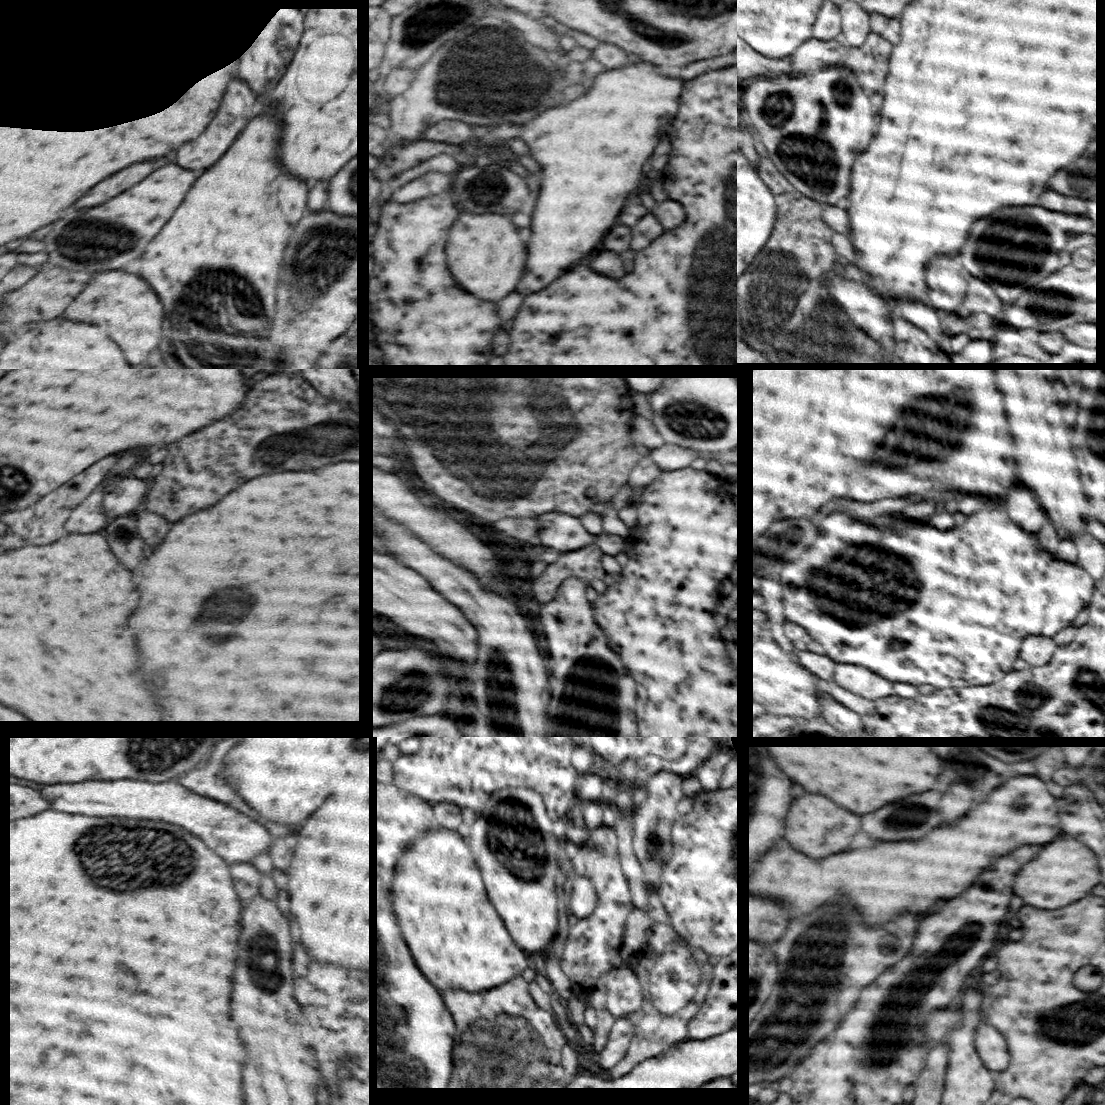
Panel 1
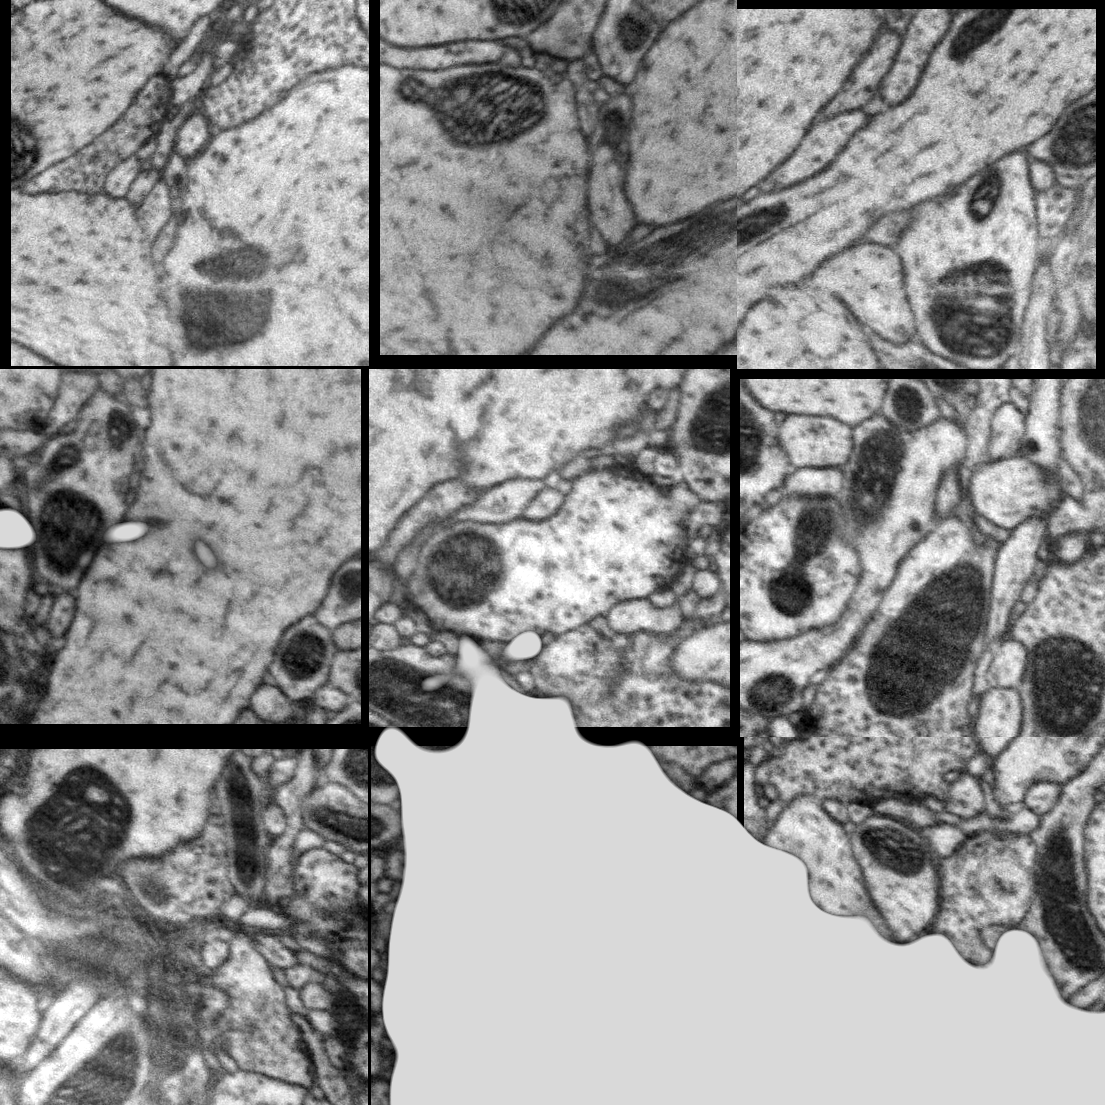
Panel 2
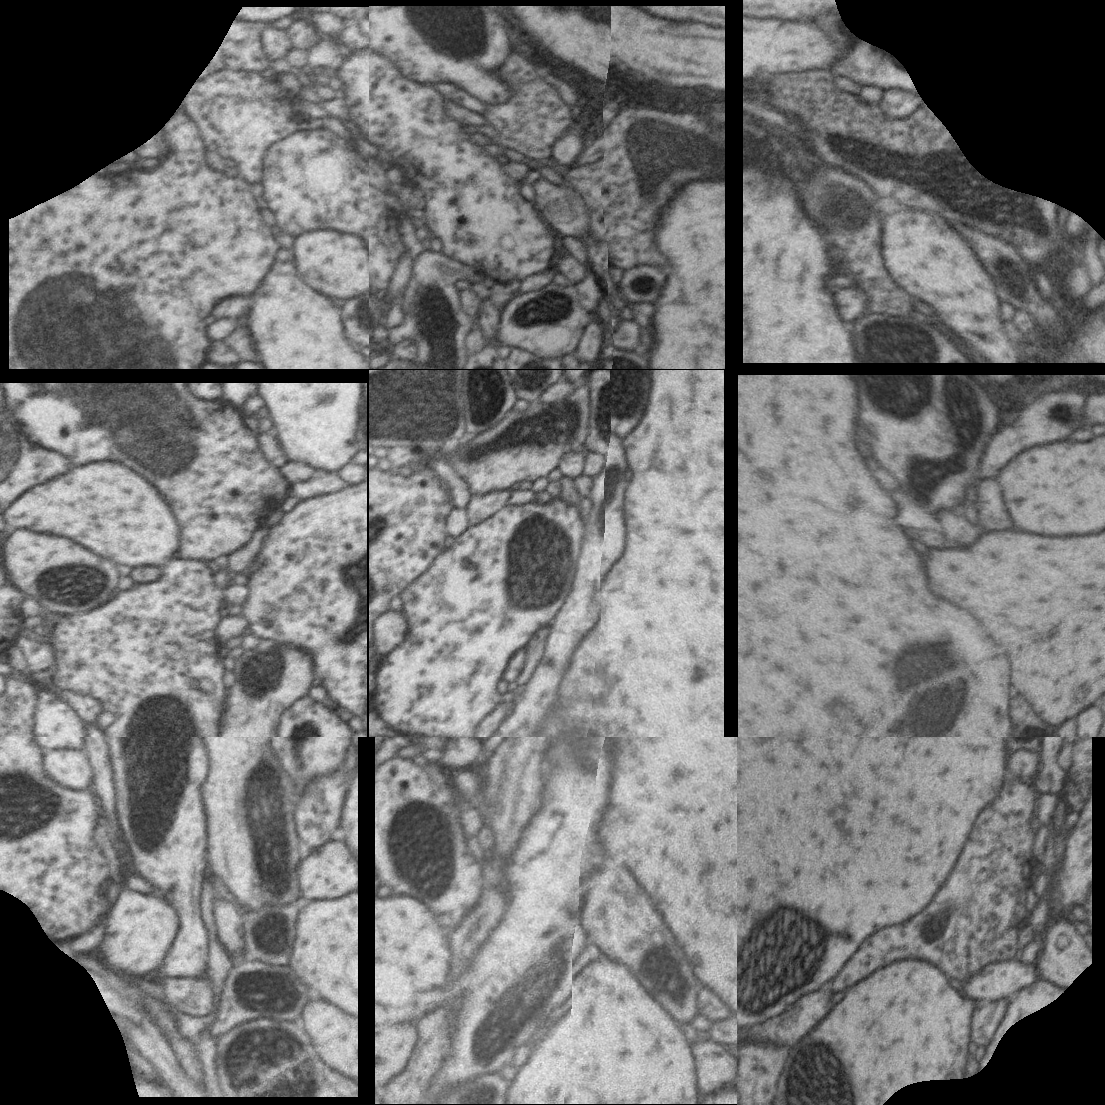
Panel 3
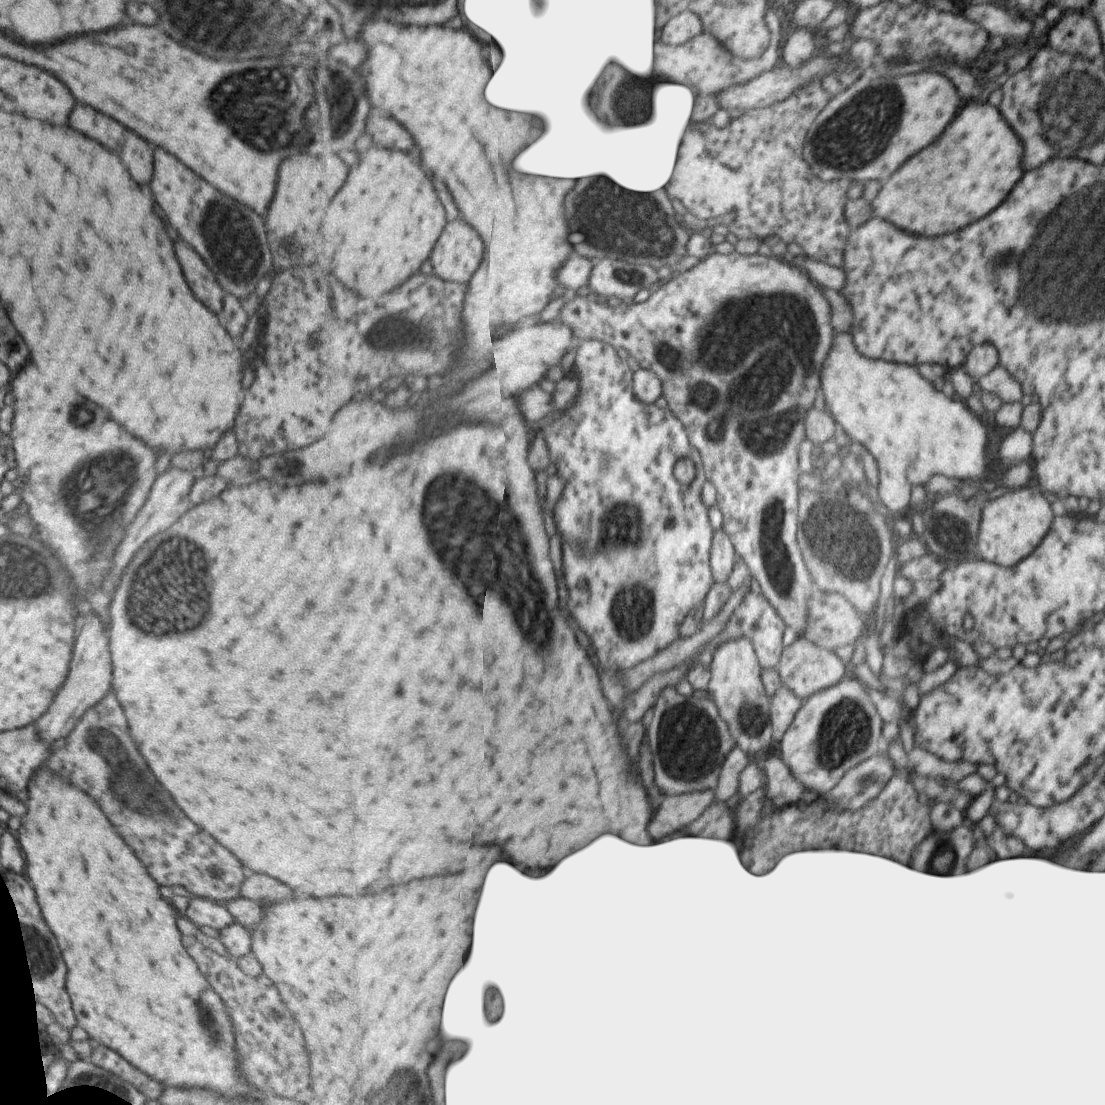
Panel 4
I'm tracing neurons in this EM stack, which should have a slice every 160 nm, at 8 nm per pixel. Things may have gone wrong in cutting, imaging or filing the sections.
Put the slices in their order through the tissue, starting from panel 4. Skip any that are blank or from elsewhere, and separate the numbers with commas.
4, 1, 3, 2

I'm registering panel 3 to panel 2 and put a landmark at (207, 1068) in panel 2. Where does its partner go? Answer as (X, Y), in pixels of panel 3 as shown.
(511, 41)

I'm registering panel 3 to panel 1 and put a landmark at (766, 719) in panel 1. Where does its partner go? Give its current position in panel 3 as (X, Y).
(521, 413)

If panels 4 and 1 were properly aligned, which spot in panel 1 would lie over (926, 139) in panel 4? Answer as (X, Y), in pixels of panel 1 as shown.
(496, 902)

